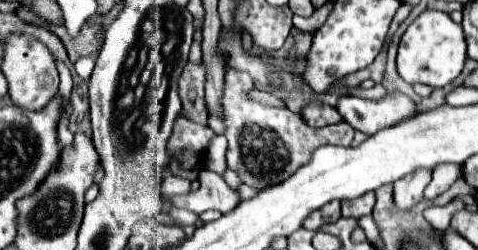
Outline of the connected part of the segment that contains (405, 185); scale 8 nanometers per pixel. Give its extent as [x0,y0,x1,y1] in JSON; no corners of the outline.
[393,169,431,211]

